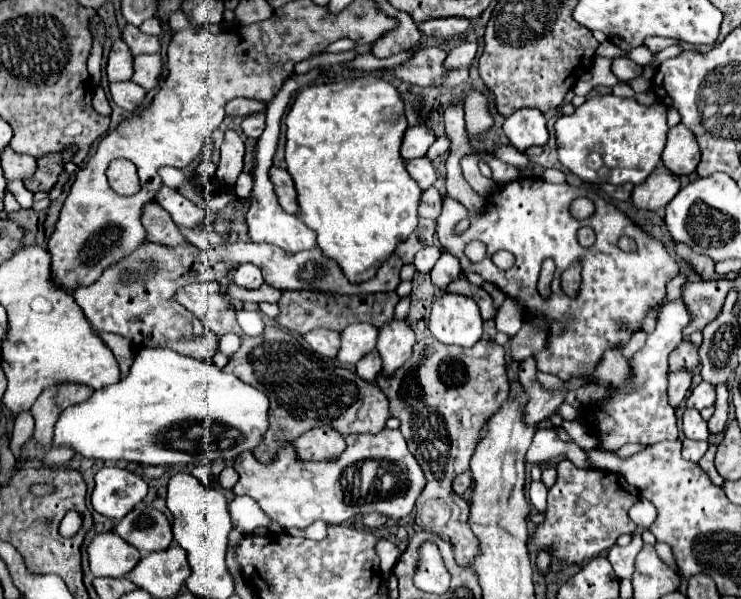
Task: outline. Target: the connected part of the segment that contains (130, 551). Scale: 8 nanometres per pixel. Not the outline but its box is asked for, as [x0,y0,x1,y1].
[88,532,140,578]

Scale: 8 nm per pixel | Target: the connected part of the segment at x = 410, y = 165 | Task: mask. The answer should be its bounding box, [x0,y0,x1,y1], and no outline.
[406,156,438,190]

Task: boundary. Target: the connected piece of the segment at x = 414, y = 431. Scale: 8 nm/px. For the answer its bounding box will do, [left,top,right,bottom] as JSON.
[378,320,510,566]

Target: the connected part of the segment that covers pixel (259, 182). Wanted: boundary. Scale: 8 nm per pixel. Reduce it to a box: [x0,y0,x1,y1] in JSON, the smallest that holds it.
[246,68,322,252]

